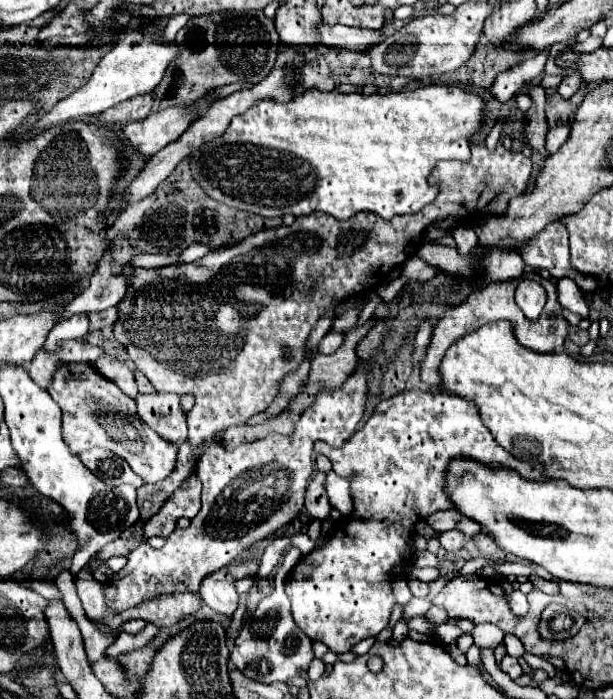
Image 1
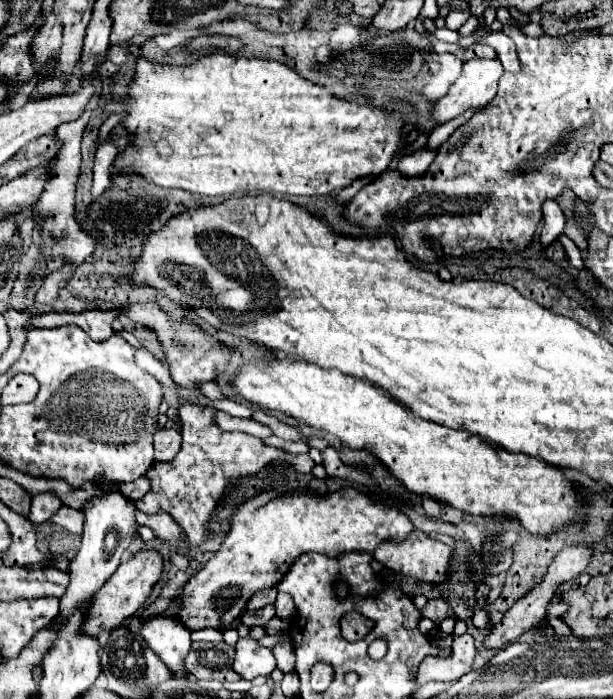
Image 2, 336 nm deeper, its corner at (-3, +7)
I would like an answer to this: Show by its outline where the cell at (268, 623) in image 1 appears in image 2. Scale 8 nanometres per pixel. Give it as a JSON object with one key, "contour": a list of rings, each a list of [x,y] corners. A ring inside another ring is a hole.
{"contour":[[[245,636],[239,638],[235,646],[233,668],[245,680],[253,680],[255,676],[269,676],[277,668],[277,662],[271,648],[265,648],[255,638]]]}

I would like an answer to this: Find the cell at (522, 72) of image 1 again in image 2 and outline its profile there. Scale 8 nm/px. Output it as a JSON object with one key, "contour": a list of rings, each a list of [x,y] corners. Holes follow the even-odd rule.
{"contour":[[[423,146],[407,156],[403,156],[397,164],[397,170],[401,174],[425,174],[429,164],[433,162],[433,156],[437,154],[437,148],[429,148],[429,146]]]}

